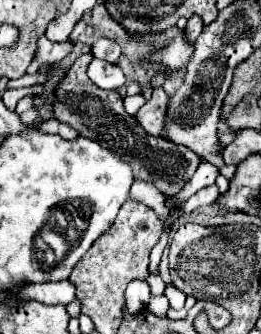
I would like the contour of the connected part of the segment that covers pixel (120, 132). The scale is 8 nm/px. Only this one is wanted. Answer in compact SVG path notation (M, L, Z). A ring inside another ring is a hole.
M91 54L77 58L67 76L59 80L59 84L55 86L55 102L53 102L55 118L75 128L81 136L99 142L113 156L127 160L135 178L155 184L165 196L181 192L183 186L195 174L197 166L203 162L203 158L191 152L191 148L171 144L171 140L165 140L165 136L147 136L147 132L139 128L135 116L125 112L123 96L117 90L101 90L95 84L91 84L91 80L85 74L91 60L93 60Z

